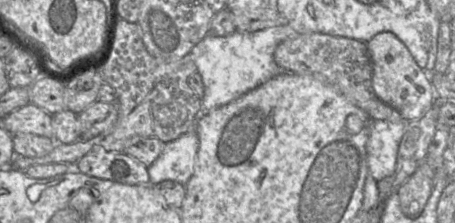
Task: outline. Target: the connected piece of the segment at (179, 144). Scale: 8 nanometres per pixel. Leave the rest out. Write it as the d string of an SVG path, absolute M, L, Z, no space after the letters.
M195 127L174 141L165 144L160 156L148 166L149 184L165 180L177 181L185 186L196 170L199 139Z

